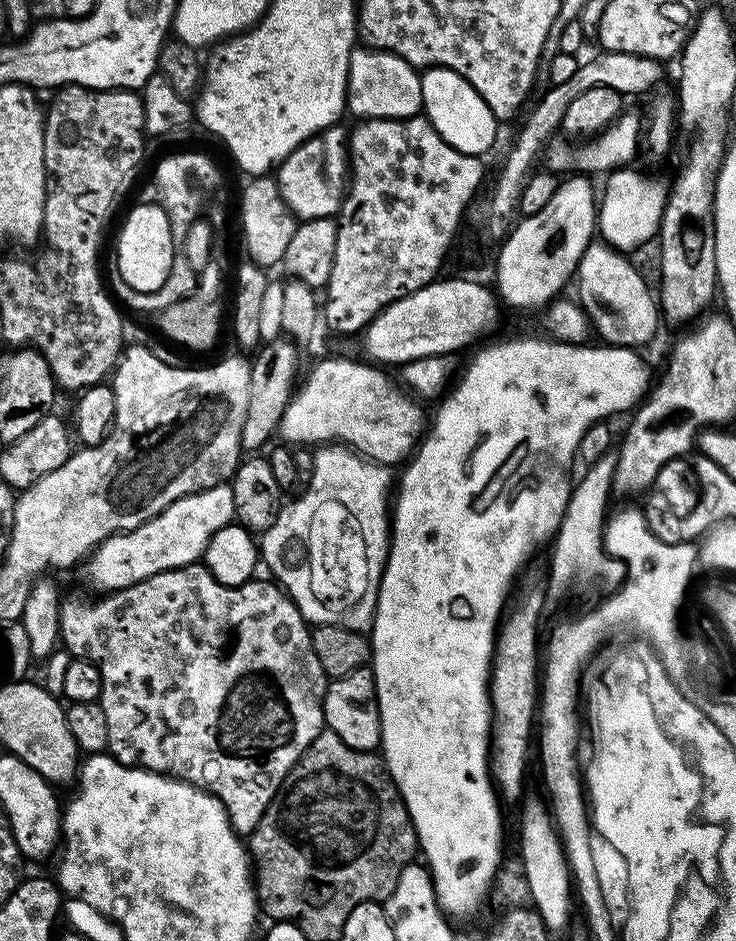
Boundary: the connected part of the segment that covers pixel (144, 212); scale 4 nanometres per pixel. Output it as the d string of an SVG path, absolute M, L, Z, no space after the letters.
M155 202L147 203L129 210L128 217L125 218L124 225L120 228L120 237L116 240L115 271L119 272L130 287L139 292L153 292L163 286L172 269L172 259L177 249L172 241L172 224L166 218L166 210L162 210Z

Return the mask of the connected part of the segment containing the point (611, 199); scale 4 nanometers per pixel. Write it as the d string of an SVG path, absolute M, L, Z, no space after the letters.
M625 166L607 173L604 197L598 200L598 236L611 248L625 254L632 254L635 248L643 246L647 240L655 241L660 231L660 219L668 201L669 181L635 172L635 167Z

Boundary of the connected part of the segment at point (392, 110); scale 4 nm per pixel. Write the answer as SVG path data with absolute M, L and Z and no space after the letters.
M360 46L355 49L350 58L348 67L348 102L349 113L353 112L356 118L365 120L409 120L411 116L421 115L424 107L422 98L421 73L412 68L402 58L393 52L379 52L377 48Z

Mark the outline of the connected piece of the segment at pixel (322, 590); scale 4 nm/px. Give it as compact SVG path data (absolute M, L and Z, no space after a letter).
M332 442L327 446L315 449L316 457L312 460L312 477L308 480L308 489L297 498L293 504L285 503L275 522L268 527L259 541L258 548L262 553L262 560L268 563L268 568L273 572L275 583L285 589L292 601L298 606L298 610L304 615L304 619L312 626L325 624L338 624L342 628L360 630L366 622L371 621L376 611L376 596L380 593L380 579L384 573L384 563L388 560L388 545L390 543L390 492L388 487L393 487L394 476L391 476L387 467L365 460L363 456L352 451L351 448L339 443Z

